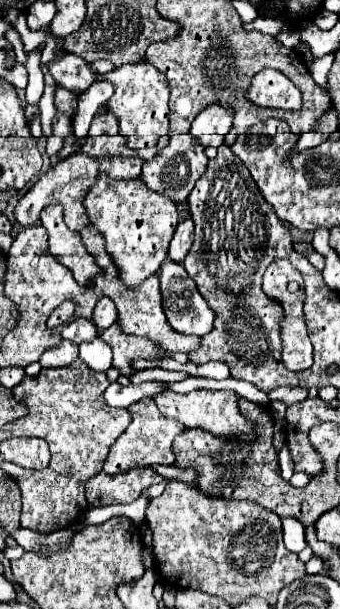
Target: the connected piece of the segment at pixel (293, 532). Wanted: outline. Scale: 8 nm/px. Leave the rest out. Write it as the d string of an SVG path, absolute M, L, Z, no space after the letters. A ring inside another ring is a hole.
M283 518L283 542L291 552L301 552L307 546L305 526L295 518Z

